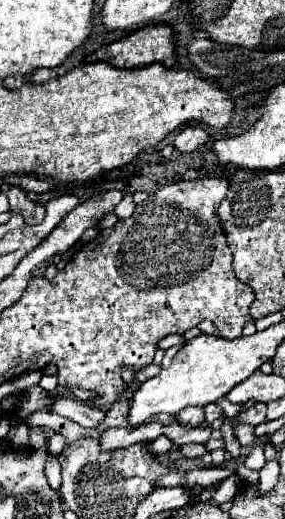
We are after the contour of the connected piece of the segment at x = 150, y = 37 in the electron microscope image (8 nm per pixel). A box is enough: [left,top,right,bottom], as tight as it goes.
[86,23,176,69]

